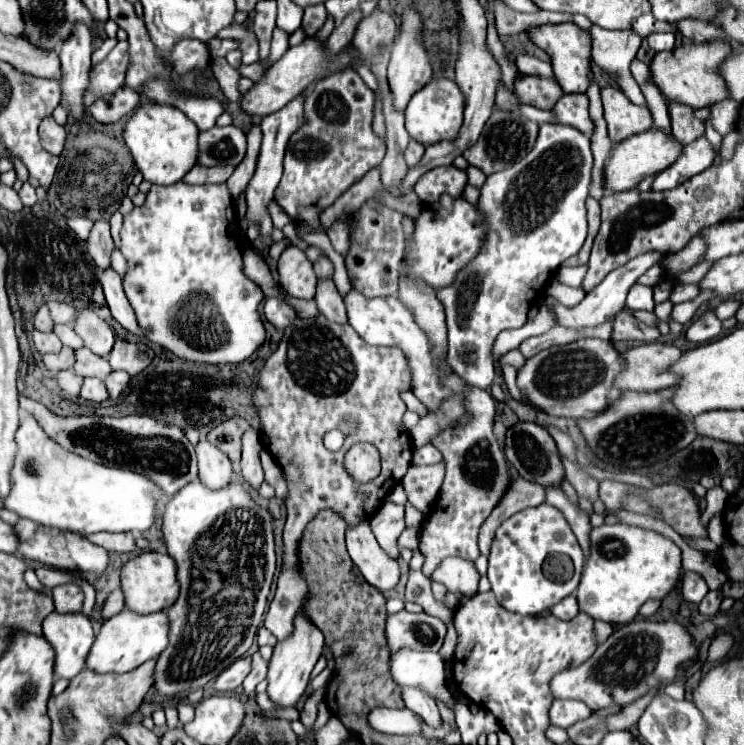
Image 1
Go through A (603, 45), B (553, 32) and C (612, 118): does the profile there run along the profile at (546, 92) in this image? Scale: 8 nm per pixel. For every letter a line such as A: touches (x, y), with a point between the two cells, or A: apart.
A: apart
B: touches (559, 85)
C: apart

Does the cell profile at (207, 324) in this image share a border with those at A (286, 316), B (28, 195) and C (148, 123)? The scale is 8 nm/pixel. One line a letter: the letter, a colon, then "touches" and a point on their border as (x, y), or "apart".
A: touches (261, 310)
B: apart
C: touches (166, 185)

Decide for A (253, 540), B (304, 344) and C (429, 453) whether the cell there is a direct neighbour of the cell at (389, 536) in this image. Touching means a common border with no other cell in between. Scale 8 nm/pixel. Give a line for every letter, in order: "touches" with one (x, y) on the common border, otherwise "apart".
A: apart
B: touches (376, 511)
C: apart

